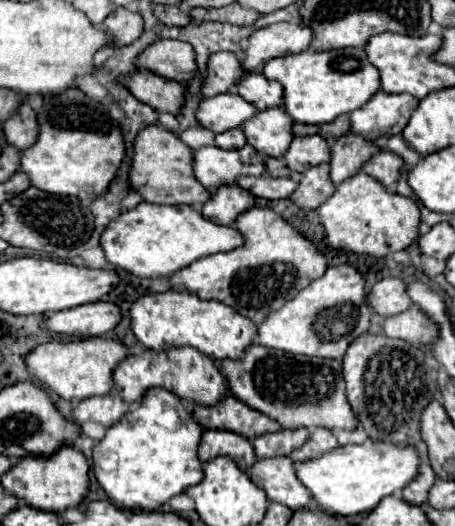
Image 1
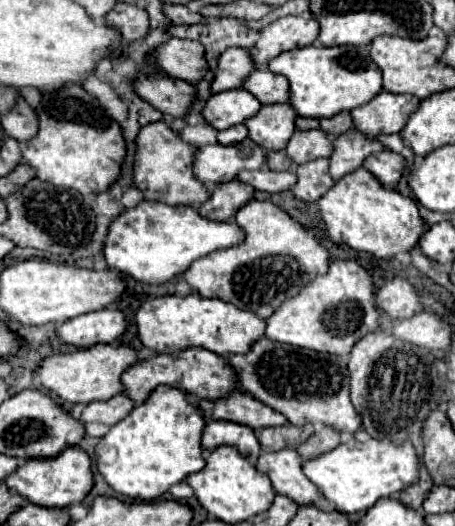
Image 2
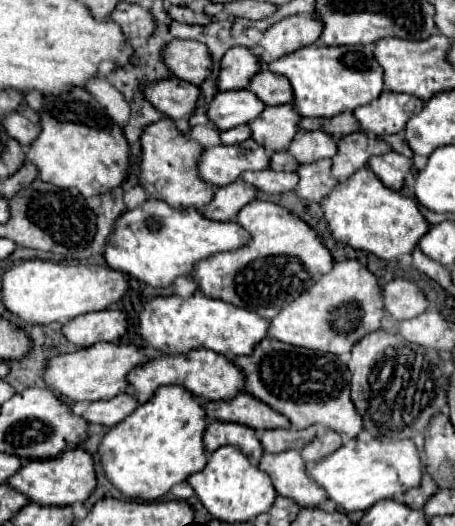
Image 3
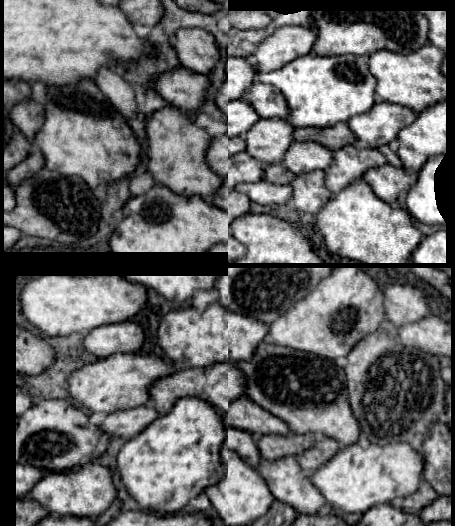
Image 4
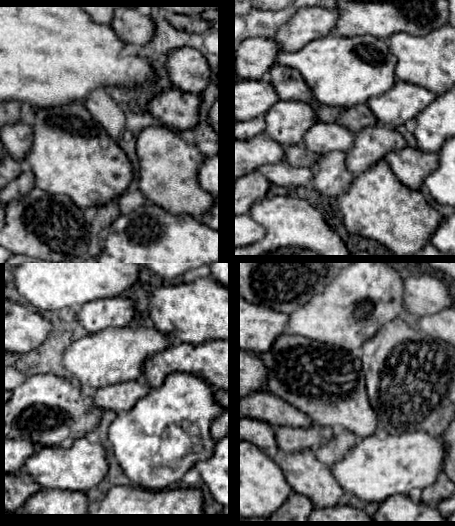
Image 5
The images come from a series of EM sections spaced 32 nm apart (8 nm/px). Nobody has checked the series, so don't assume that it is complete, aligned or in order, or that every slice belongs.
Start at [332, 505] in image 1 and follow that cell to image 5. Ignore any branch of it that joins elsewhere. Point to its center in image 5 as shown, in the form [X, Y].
[380, 466]

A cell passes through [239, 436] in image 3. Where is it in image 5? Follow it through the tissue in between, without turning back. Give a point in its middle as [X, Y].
[257, 431]

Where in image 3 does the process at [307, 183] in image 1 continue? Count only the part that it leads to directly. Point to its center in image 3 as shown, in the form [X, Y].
[316, 181]

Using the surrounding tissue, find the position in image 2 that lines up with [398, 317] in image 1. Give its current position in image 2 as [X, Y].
[405, 320]

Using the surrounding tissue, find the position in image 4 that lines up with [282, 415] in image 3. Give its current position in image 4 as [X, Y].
[278, 419]

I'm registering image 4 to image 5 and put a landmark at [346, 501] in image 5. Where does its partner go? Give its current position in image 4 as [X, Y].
[330, 511]

